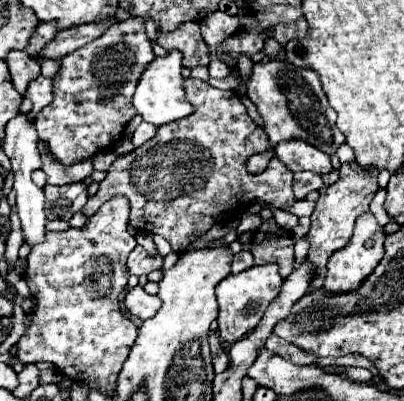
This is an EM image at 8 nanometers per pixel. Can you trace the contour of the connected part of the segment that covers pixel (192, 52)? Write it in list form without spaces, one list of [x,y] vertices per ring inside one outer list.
[[[183,22],[177,30],[169,34],[159,34],[157,44],[165,50],[179,50],[183,54],[183,66],[207,66],[209,64],[209,50],[205,40],[199,34],[197,22]]]

